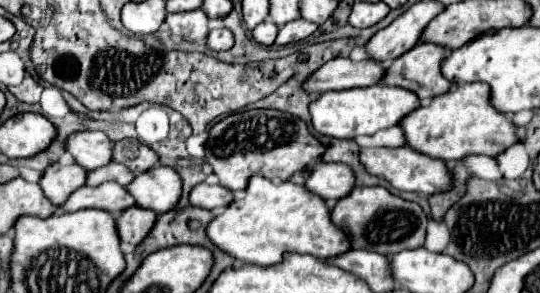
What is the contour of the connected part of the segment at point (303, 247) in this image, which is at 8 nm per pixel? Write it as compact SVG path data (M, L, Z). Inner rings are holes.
M302 173L295 174L286 183L280 180L279 185L266 177L252 177L246 195L234 199L232 205L208 225L208 237L238 261L262 267L278 265L284 253L308 253L318 259L332 259L350 251L346 233L330 219L328 203L308 191L302 180L305 180Z

